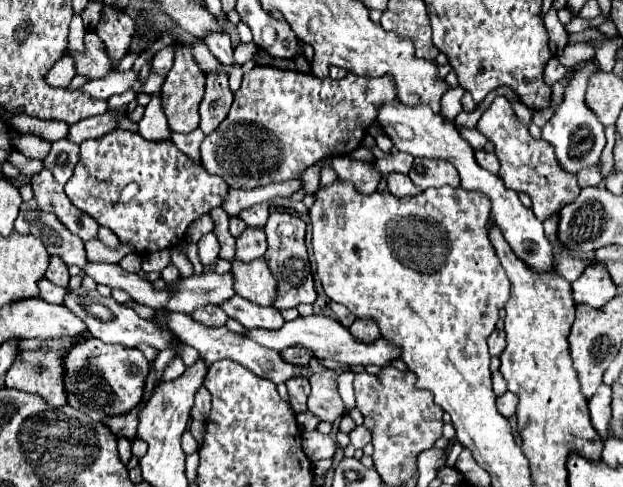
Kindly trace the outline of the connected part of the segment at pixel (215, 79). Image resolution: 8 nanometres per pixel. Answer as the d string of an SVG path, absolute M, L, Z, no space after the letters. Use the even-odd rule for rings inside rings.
M227 70L207 72L205 96L199 106L199 116L201 116L199 128L205 134L211 134L227 118L231 102L233 102L233 92L227 84Z

